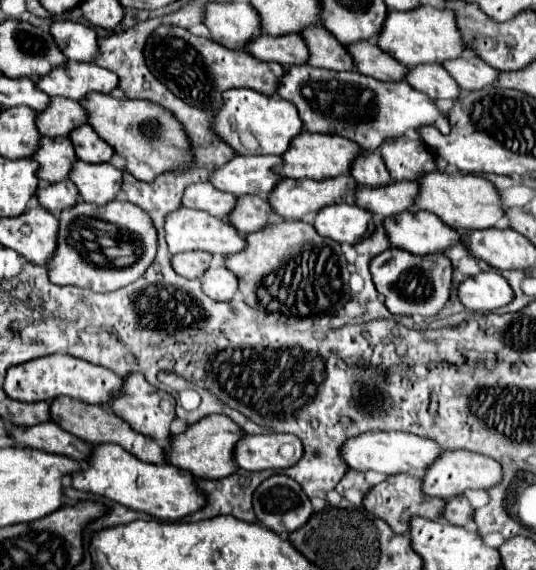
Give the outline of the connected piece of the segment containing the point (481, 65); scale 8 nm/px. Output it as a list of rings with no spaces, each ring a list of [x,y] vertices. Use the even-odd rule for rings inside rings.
[[[463,52],[463,56],[459,56],[457,60],[447,60],[443,66],[465,92],[491,86],[497,78],[497,70],[471,52]]]

